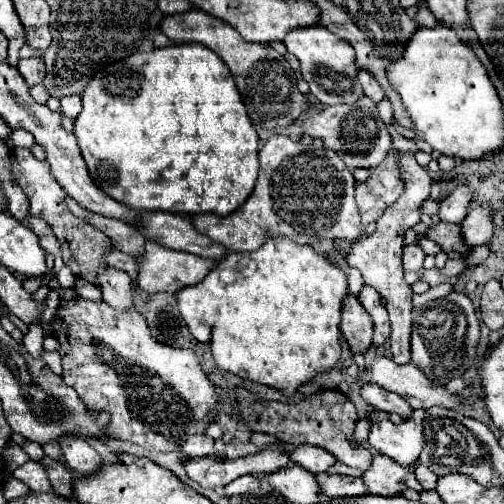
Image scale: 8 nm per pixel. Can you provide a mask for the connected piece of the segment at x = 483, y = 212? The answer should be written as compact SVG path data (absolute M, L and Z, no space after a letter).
M472 207L462 221L462 241L470 245L484 245L492 239L492 221L488 215L488 207Z

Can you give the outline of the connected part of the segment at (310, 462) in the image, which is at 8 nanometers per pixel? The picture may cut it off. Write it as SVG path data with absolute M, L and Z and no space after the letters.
M298 445L290 453L290 461L316 475L328 471L328 467L336 461L336 457L326 453L326 449L318 449L314 445Z

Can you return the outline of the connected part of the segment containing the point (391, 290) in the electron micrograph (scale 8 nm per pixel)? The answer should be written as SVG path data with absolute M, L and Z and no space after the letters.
M400 153L400 165L402 165L402 177L406 181L406 191L402 193L402 197L396 203L392 203L382 213L382 217L376 221L376 231L372 235L366 235L352 243L346 259L348 259L348 265L356 267L362 273L364 283L374 287L386 299L386 309L390 313L390 325L392 325L392 335L390 335L392 357L394 357L394 361L406 363L406 361L410 361L412 291L410 291L410 285L404 281L402 247L404 247L404 233L408 231L408 227L412 227L420 221L420 205L430 195L432 177L426 173L426 169L422 169L416 163L414 155L410 155L410 153Z

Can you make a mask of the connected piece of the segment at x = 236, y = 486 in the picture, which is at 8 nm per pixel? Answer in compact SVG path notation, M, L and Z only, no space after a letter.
M242 475L236 481L232 481L230 485L226 485L226 497L234 497L234 495L244 495L252 489L258 487L258 479L254 475Z

